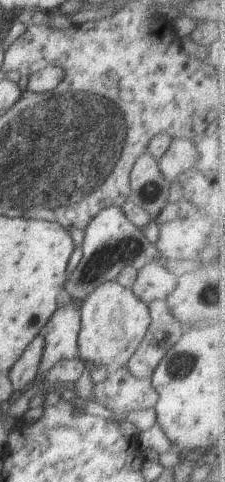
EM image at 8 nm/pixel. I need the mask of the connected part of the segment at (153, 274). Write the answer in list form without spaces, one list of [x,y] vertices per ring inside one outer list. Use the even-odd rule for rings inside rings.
[[[157,262],[149,263],[138,270],[132,291],[138,299],[145,303],[154,300],[165,301],[177,286],[178,278],[167,272]]]

